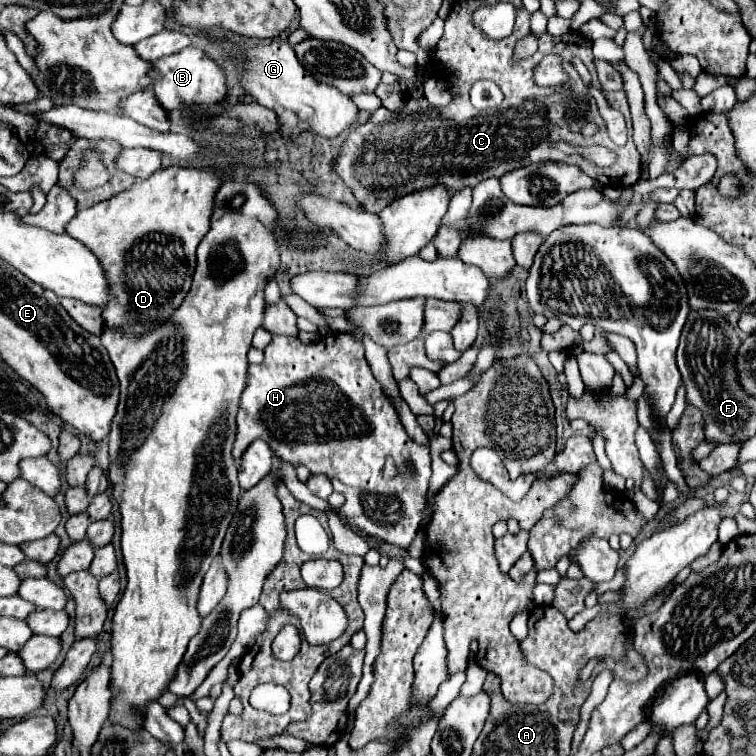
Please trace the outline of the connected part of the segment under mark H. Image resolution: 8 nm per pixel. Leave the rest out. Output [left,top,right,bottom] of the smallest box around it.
[234,333,432,549]

